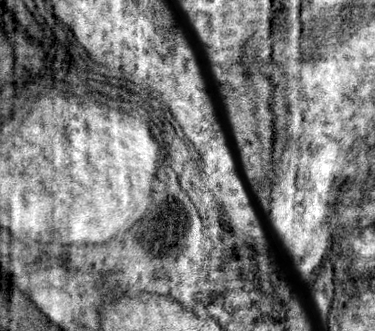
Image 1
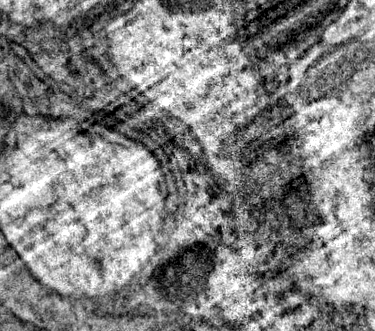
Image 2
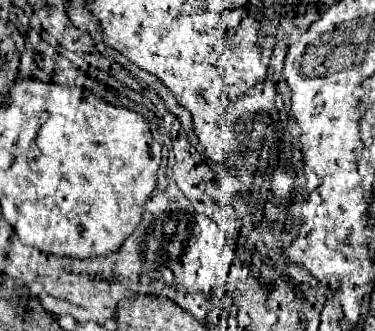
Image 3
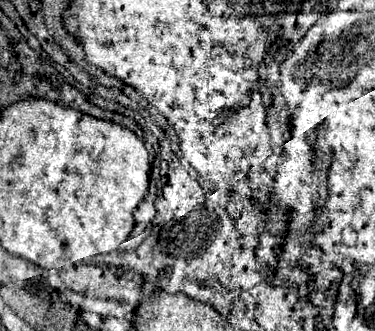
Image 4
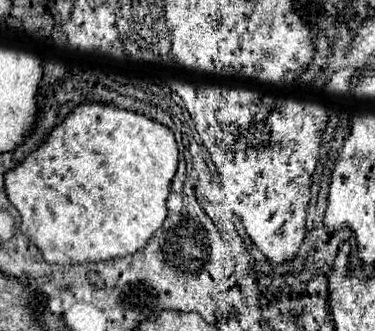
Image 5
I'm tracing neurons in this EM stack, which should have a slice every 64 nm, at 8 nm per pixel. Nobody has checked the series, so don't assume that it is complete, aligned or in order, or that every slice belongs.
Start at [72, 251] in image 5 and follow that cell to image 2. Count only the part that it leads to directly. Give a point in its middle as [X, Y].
[82, 205]

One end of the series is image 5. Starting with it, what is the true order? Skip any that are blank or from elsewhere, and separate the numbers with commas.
5, 1, 4, 3, 2

